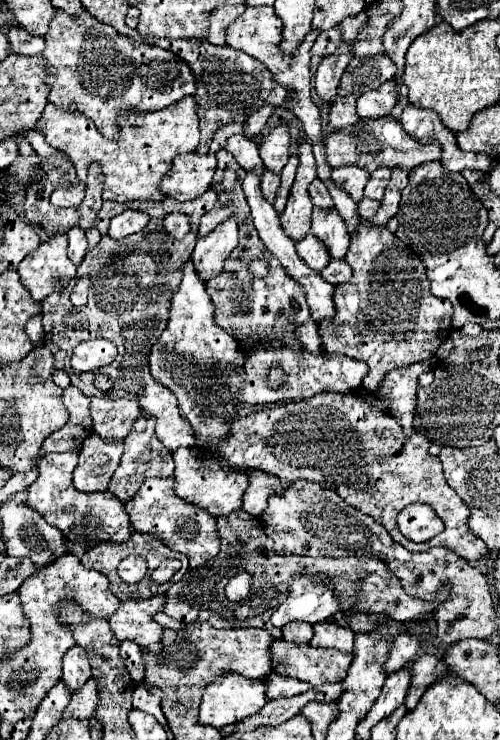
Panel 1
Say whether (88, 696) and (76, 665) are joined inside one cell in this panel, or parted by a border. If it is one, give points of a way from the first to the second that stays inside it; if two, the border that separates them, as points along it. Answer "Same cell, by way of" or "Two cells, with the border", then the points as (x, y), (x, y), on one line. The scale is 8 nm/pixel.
Two cells, with the border (71, 694), (74, 694), (77, 690), (80, 690), (92, 678)

